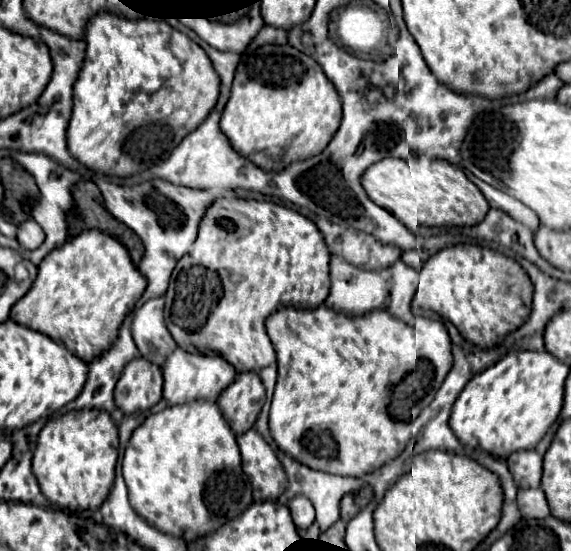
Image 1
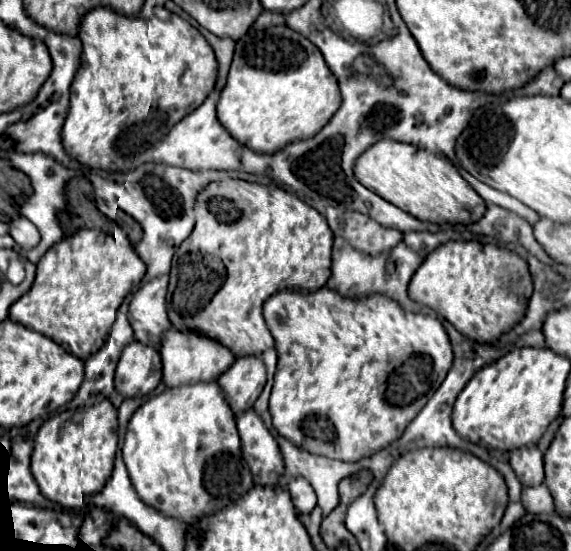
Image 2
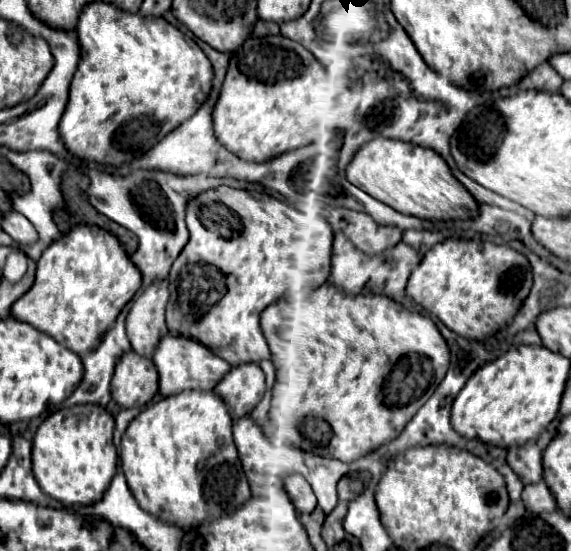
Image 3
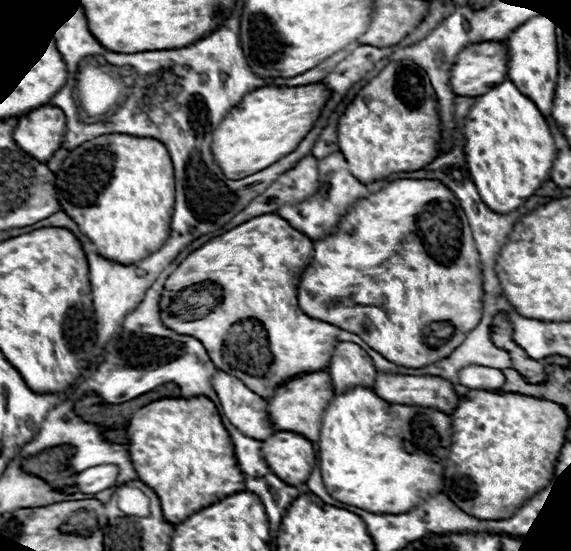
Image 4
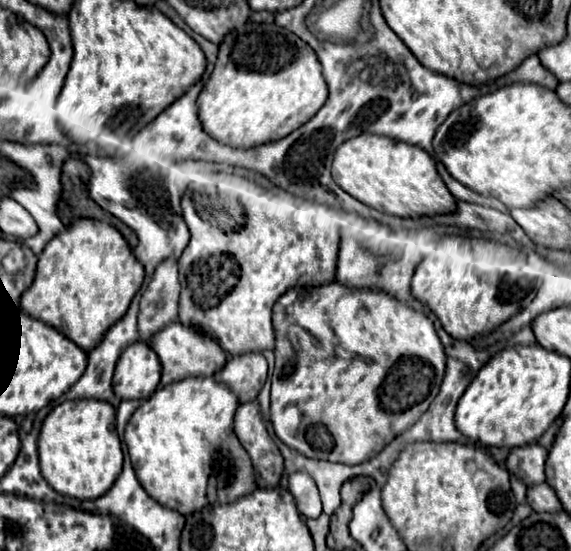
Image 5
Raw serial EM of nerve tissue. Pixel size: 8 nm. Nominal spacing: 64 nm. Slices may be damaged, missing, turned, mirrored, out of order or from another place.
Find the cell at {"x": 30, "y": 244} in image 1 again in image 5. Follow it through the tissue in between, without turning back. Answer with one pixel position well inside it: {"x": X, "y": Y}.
{"x": 14, "y": 220}

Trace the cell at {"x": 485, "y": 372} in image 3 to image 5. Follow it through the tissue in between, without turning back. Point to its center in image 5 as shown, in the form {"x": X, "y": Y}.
{"x": 519, "y": 393}

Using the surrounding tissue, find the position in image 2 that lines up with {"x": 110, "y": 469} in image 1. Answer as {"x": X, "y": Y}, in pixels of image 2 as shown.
{"x": 110, "y": 455}

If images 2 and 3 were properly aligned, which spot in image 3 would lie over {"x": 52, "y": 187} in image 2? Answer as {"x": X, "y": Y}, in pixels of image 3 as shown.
{"x": 52, "y": 185}

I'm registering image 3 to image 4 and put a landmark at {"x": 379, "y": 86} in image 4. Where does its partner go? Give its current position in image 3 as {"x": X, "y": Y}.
{"x": 497, "y": 252}

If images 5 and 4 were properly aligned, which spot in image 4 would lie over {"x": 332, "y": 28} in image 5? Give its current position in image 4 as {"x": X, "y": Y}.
{"x": 101, "y": 104}

